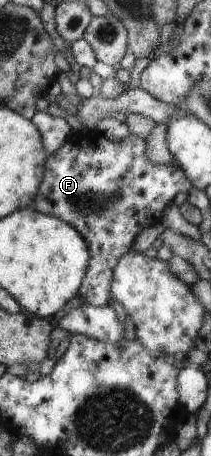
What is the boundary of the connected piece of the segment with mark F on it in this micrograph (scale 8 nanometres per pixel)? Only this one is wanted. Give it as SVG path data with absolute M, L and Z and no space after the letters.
M97 130L73 132L65 144L49 156L43 171L43 181L39 185L39 193L32 205L33 209L49 216L55 216L64 223L75 227L89 249L90 262L79 295L84 305L105 306L109 304L113 269L119 259L130 251L138 235L145 228L158 225L162 221L165 207L172 203L178 193L190 195L194 186L186 174L173 165L153 165L145 155L146 141L129 135L121 141L111 141Z

